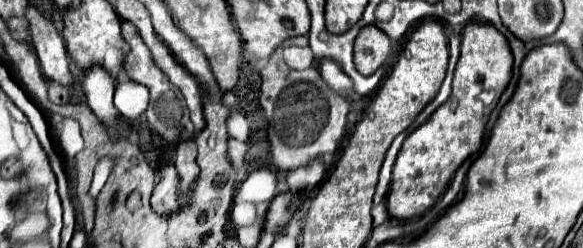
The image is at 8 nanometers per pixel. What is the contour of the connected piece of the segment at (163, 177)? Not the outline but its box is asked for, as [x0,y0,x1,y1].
[151,164,179,216]

